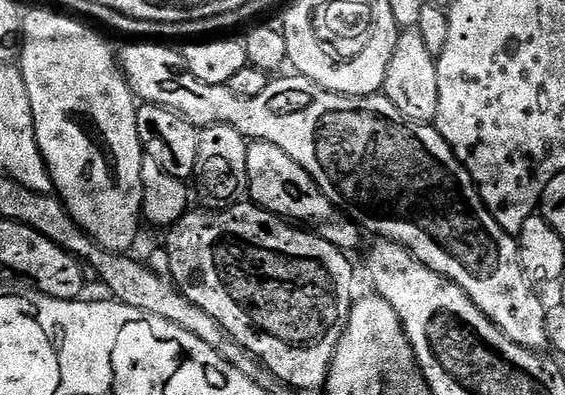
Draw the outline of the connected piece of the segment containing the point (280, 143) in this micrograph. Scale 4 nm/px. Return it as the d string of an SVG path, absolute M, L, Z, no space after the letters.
M131 43L128 45L131 46L124 53L121 53L121 68L123 74L127 77L128 83L131 84L131 90L133 90L140 102L149 105L160 105L166 109L173 110L175 113L180 113L186 121L193 122L196 127L229 125L237 131L241 131L241 135L246 137L248 142L264 141L265 143L273 143L277 147L281 147L281 151L285 151L285 155L289 155L295 160L317 182L319 190L331 200L331 204L342 210L344 214L350 215L356 222L361 223L362 228L366 232L368 229L371 233L379 233L375 235L378 235L380 238L404 245L417 260L425 263L425 267L437 271L442 277L448 277L451 281L455 281L457 287L461 287L477 303L477 307L481 307L483 314L498 329L505 331L505 335L509 335L509 339L513 339L521 347L536 351L543 351L548 348L549 344L546 335L548 306L546 304L543 305L542 299L531 290L534 288L532 282L527 279L527 272L523 270L523 260L519 254L518 240L512 234L505 232L497 223L497 219L493 219L493 215L485 207L478 189L475 188L475 182L472 181L469 171L464 169L463 164L455 157L455 152L451 150L449 143L445 143L445 139L439 134L434 124L425 121L414 121L405 115L401 115L401 111L397 111L397 107L393 107L393 103L389 103L389 99L382 95L372 95L370 97L341 95L328 89L322 89L320 85L313 83L307 77L300 77L298 75L283 77L280 81L275 81L275 79L268 80L265 91L261 91L261 95L242 97L232 91L230 84L214 85L213 83L205 83L205 79L197 79L197 75L193 75L193 71L189 71L187 61L183 57L182 52L170 44Z

